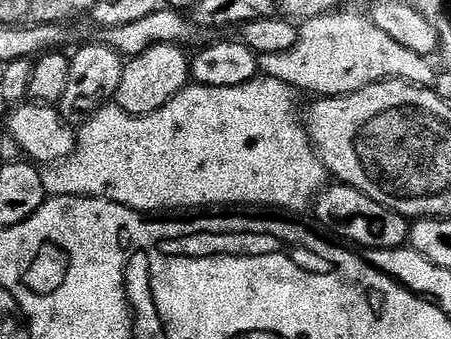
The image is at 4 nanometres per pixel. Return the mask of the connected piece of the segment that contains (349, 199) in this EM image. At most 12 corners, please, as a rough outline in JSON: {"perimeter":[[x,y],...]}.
{"perimeter":[[347,184],[320,192],[314,219],[348,245],[410,241],[412,221]]}

